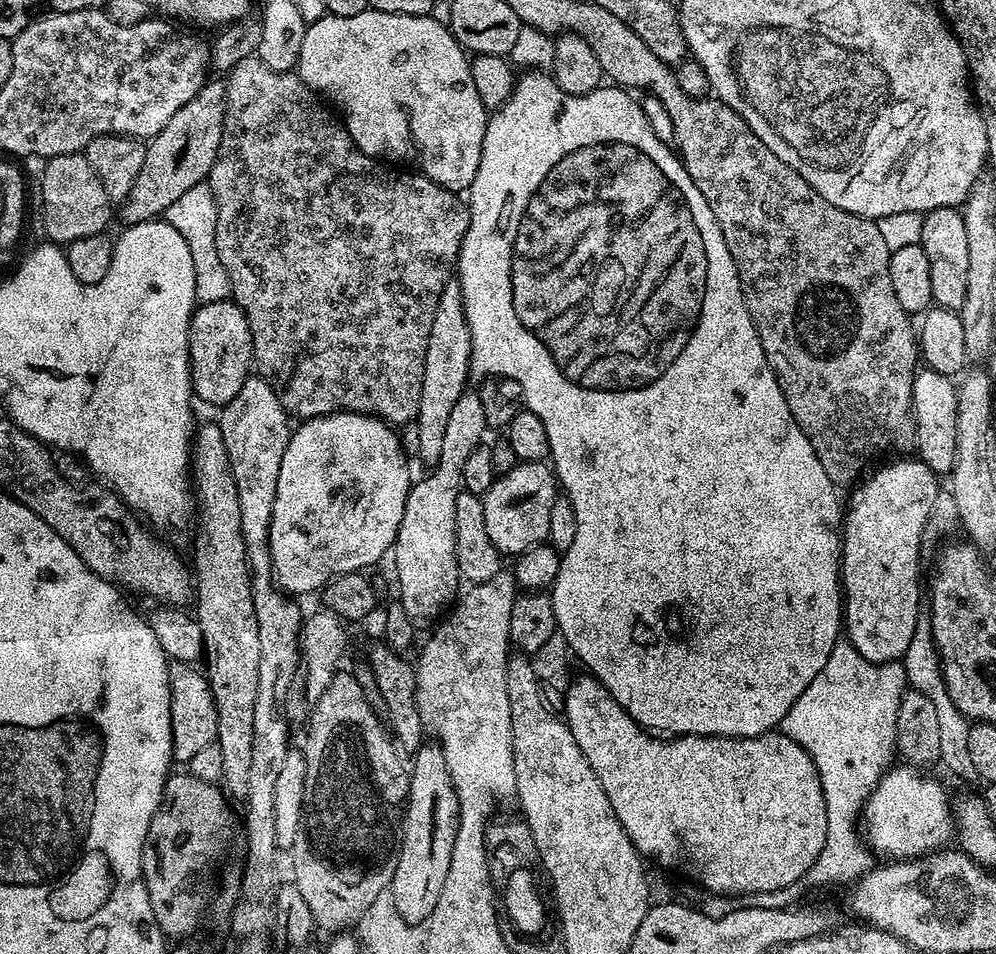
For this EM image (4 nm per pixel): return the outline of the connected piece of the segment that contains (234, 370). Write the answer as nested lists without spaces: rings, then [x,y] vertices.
[[[235,300],[200,304],[188,323],[188,366],[195,399],[215,406],[228,404],[248,380],[253,364],[250,326]]]

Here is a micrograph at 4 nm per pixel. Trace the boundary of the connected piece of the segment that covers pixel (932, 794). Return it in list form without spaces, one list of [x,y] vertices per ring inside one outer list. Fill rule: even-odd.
[[[893,766],[884,773],[878,786],[864,803],[862,813],[862,836],[873,853],[885,852],[893,861],[914,860],[939,852],[945,847],[948,839],[954,836],[954,821],[952,819],[952,804],[948,792],[935,780],[919,768],[911,766]]]

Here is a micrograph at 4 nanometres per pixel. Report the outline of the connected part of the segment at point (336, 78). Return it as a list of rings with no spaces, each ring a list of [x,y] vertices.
[[[371,10],[350,18],[326,14],[318,22],[309,24],[302,38],[298,75],[307,88],[325,101],[333,100],[344,111],[344,127],[358,150],[370,157],[376,158],[381,155],[379,152],[395,150],[395,120],[404,120],[416,143],[419,171],[451,192],[460,194],[474,182],[474,174],[478,174],[482,138],[486,134],[490,112],[482,106],[474,78],[470,78],[470,60],[465,49],[453,38],[447,23],[440,21],[439,24],[434,17],[432,14],[403,16]]]

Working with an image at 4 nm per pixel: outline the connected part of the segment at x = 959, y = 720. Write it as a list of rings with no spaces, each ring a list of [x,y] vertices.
[[[922,616],[916,623],[914,636],[908,640],[907,650],[901,657],[900,663],[907,676],[907,685],[913,691],[920,692],[930,699],[930,703],[937,713],[941,765],[944,764],[949,772],[958,779],[968,784],[977,783],[980,780],[980,775],[974,767],[974,762],[971,761],[970,750],[967,749],[970,722],[954,706],[949,692],[945,688],[944,676],[941,674],[940,656],[937,654],[936,643],[933,641],[931,621],[927,617]]]

